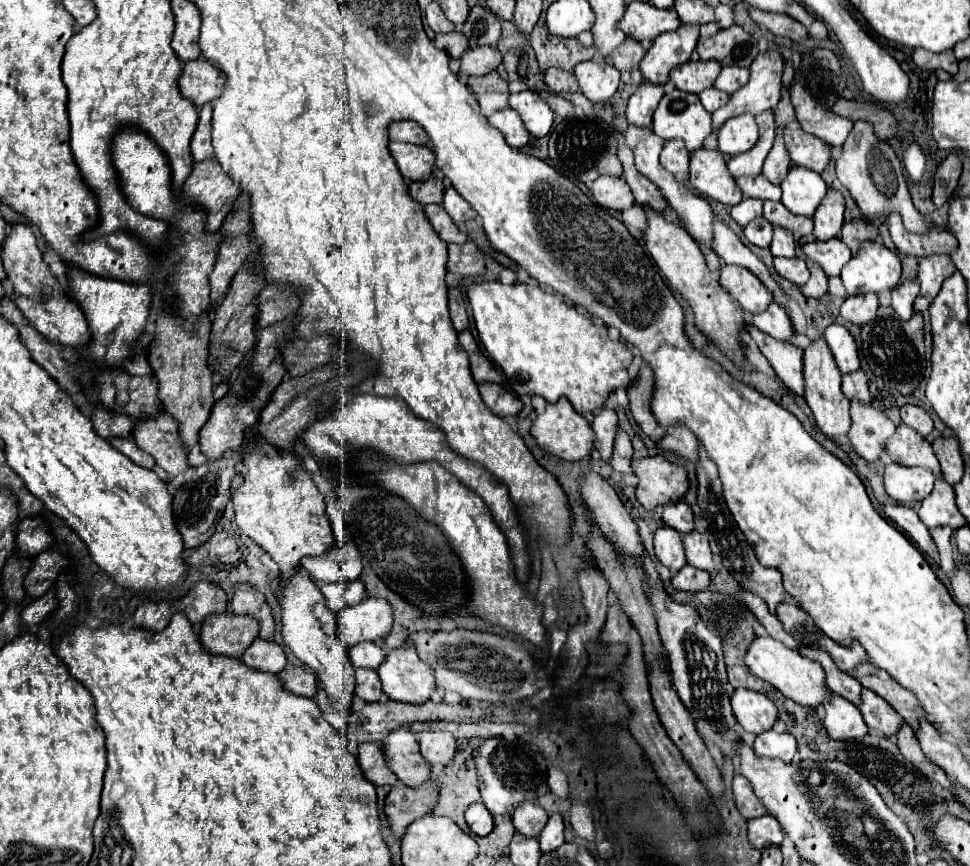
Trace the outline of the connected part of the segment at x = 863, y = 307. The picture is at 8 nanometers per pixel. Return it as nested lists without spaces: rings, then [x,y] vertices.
[[[874,293],[848,297],[840,307],[840,315],[844,317],[844,321],[854,325],[866,325],[868,321],[874,321],[876,311],[878,311],[878,299]]]

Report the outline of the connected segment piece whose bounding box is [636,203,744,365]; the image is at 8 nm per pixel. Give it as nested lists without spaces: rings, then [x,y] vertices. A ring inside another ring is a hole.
[[[636,203],[644,213],[648,227],[644,231],[644,245],[648,249],[651,258],[657,265],[660,273],[663,273],[670,287],[680,291],[696,315],[696,327],[708,335],[736,365],[744,363],[744,349],[740,343],[740,329],[744,327],[744,311],[732,301],[728,291],[718,281],[718,275],[714,275],[704,259],[704,253],[700,247],[692,241],[692,237],[676,223],[670,223],[664,219],[664,215],[648,205]]]

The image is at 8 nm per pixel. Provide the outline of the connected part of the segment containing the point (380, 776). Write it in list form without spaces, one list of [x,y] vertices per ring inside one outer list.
[[[376,743],[358,745],[358,765],[364,777],[376,787],[394,787],[398,781],[398,777],[386,767],[384,753]]]

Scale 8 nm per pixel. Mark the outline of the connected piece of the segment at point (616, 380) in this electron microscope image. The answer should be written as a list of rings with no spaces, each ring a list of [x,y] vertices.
[[[500,281],[472,283],[466,287],[466,295],[484,349],[488,351],[490,359],[502,367],[504,375],[510,379],[508,385],[518,395],[540,395],[548,403],[566,397],[578,413],[588,413],[600,409],[608,393],[618,387],[628,387],[628,381],[632,381],[628,375],[632,353],[626,343],[610,339],[608,327],[596,327],[588,315],[580,313],[574,305],[560,301],[556,295],[550,295],[536,285],[504,285]]]

